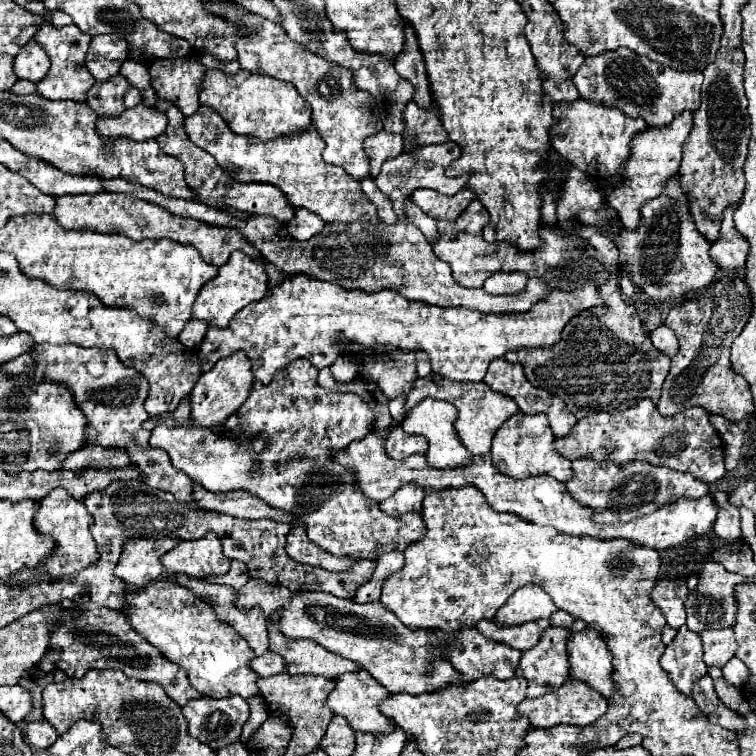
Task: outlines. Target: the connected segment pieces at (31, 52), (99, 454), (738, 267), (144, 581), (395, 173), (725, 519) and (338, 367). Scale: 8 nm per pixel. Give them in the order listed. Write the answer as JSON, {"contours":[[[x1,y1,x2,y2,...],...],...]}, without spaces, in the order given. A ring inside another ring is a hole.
{"contours":[[[28,41,28,45,24,45,20,53,14,57,14,69,18,79,38,83,46,77,50,69,50,59,36,41]],[[86,445,78,451,72,451,72,455,66,457,64,469,70,469,74,473,84,471,84,467,96,467,96,469,120,469,124,465,130,465,130,459,120,449,104,449,100,445]],[[732,209,724,211,724,219,722,219,722,229,720,229,720,237,718,241,712,243,710,249,710,257,718,263,718,267,732,275,732,273,740,273,746,265,748,259,748,241,736,231,734,221,732,221]],[[128,539,114,571,116,577,142,589,162,575,160,555,170,551,176,543,180,543,180,539]],[[446,141,446,143,440,143,440,145,424,145,420,149,412,149,412,153,402,153,400,157,392,157,392,159,384,161,382,171,374,181,376,181,378,189,394,203,396,215,404,217,402,201,404,201,406,195,412,195,414,189,428,187,428,189,434,189,434,191,444,193,444,195,456,195,460,189,466,187,470,175,462,175,462,177,448,177,446,175,448,165,452,161,456,161,460,157,460,153,462,153,460,147,452,141]],[[720,490,714,495,719,511,714,524,714,533,727,542,735,542,742,538,740,514,738,508,728,505,728,494]],[[338,357,338,359,332,363,330,371,332,371,332,377,334,377,338,383,350,383,350,381,354,381,354,377,358,375,358,373,356,373,356,363,350,361,350,359,346,359,346,357]]]}

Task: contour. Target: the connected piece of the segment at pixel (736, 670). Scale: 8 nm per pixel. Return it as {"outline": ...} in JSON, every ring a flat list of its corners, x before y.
{"outline":[[732,657,726,665,724,665,724,679,730,683,730,685,736,685,736,687,742,687,746,681,748,681,748,669,746,665,738,659,738,657]]}

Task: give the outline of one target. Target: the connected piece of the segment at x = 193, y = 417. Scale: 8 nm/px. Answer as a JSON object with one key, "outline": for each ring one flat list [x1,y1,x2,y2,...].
{"outline":[[234,353,226,359,220,359,210,371,200,375,196,387,190,393,192,411,190,411,188,425,210,429,218,423,224,423,246,401,248,391,252,389,252,383,254,383,254,377,250,371,250,359,244,353]]}

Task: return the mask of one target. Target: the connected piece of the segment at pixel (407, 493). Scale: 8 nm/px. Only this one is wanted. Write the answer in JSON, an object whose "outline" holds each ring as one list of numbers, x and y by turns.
{"outline":[[404,485,400,487,390,499,382,501,380,503,380,509,390,513,390,515,402,515,402,513,408,513,408,511,422,511,422,499,424,499,424,489,420,489,420,485]]}

